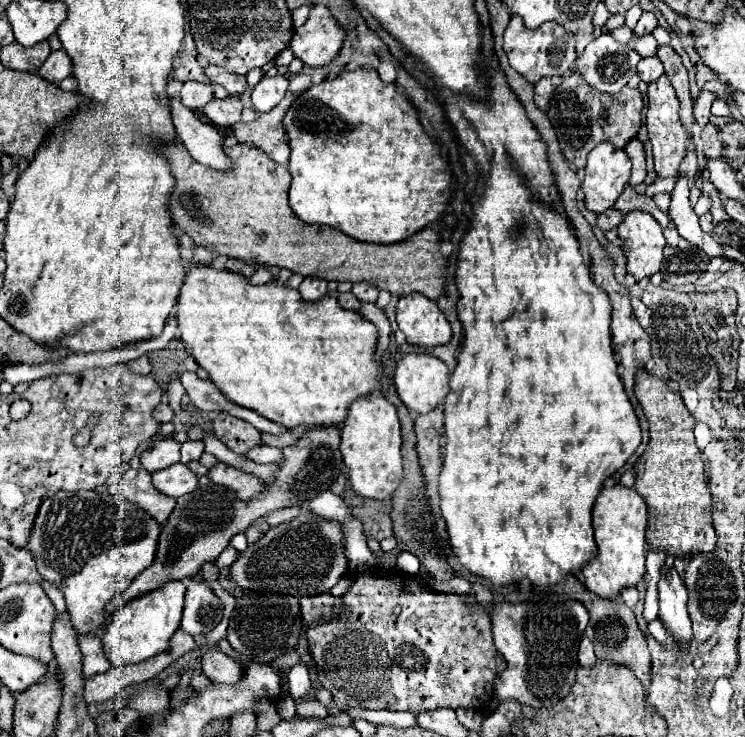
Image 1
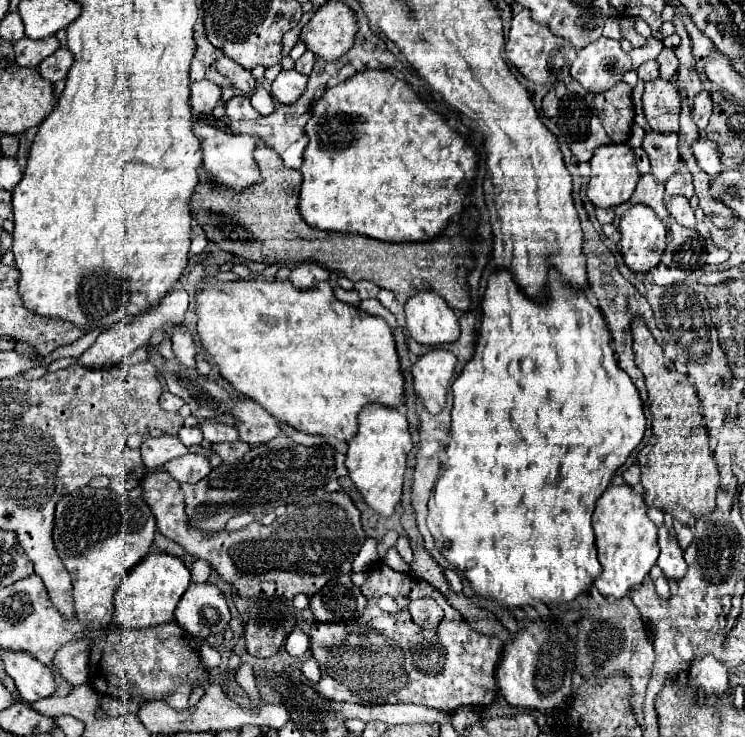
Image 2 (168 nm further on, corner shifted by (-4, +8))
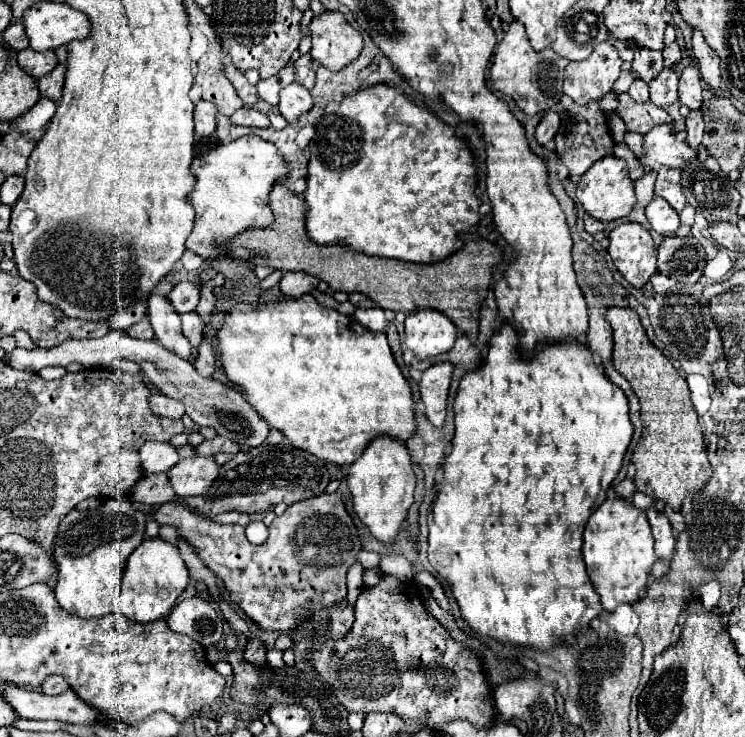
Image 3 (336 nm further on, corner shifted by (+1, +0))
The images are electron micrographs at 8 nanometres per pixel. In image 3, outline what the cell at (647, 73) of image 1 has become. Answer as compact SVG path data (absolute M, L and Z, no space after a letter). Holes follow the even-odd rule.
M637 77L637 79L633 81L631 89L629 89L629 95L631 95L631 99L637 101L637 103L645 103L645 101L649 101L649 87L647 87L647 83L645 83L643 79Z

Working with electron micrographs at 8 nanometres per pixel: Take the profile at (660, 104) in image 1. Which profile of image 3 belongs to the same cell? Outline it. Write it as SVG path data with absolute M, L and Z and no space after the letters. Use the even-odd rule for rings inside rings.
M613 91L613 93L617 97L615 113L623 119L627 131L635 131L639 135L645 135L655 125L661 125L661 123L671 123L673 125L667 111L653 105L651 101L635 103L627 93L619 93L619 91Z

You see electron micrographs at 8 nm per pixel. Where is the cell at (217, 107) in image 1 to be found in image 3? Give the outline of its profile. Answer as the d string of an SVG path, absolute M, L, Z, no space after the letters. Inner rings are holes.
M241 107L241 109L237 109L231 115L231 123L233 125L247 125L247 127L261 127L261 129L269 127L267 115L263 115L261 111L257 111L253 107Z

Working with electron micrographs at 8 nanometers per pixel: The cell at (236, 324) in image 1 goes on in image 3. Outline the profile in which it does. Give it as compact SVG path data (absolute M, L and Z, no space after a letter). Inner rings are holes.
M303 295L267 305L237 303L231 313L225 313L225 325L217 335L221 363L229 381L243 389L257 413L271 427L279 429L293 447L341 467L359 459L367 443L377 437L385 435L405 443L417 433L411 387L393 359L385 333L367 331L367 327L361 327L361 333L357 333L355 327L351 317L319 305L311 295Z

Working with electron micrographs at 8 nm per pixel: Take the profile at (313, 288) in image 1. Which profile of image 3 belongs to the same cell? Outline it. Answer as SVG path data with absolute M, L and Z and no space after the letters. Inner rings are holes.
M287 271L287 273L283 273L279 287L289 297L301 297L301 295L311 293L317 287L317 283L319 283L319 279L305 271Z

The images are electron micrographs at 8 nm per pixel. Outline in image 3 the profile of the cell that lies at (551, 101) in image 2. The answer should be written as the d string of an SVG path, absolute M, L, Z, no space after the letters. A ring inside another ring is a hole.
M545 113L545 117L541 119L541 123L537 125L537 131L535 131L537 143L547 145L555 137L555 133L559 129L559 123L561 123L561 119L559 119L557 113Z

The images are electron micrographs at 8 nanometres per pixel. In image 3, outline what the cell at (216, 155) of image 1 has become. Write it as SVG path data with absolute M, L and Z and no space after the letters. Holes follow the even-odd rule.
M245 135L231 143L217 145L201 157L195 157L191 171L197 181L187 199L195 209L195 227L187 237L185 247L203 259L221 255L233 235L245 229L269 227L273 221L269 193L275 183L289 177L287 161L277 153L273 143L255 135Z

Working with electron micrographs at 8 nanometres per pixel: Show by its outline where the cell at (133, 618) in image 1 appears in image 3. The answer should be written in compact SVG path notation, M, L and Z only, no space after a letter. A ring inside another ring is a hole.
M147 537L131 555L123 571L121 593L115 601L115 607L127 615L131 621L147 623L163 619L171 613L177 597L189 583L187 567L179 555L179 549L161 537Z

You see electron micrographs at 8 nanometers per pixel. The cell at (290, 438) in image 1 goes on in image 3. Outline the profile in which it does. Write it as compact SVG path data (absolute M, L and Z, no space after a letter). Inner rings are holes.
M109 331L105 337L99 337L99 339L83 339L83 341L71 339L53 349L31 349L31 351L15 349L5 355L5 363L9 363L13 369L21 369L29 373L39 373L43 367L49 367L49 365L67 367L69 363L75 363L75 361L81 363L83 367L109 367L111 361L117 361L117 359L131 359L139 363L147 379L163 395L181 401L187 409L187 415L201 427L215 427L219 435L245 447L259 447L265 443L269 425L249 405L249 401L239 389L229 387L213 377L201 377L189 361L179 359L175 353L167 351L165 347L159 347L159 343L155 341L133 339L123 331Z

